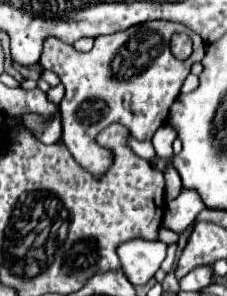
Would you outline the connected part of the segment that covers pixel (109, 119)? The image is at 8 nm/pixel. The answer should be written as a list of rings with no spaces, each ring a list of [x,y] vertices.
[[[165,20],[143,22],[123,32],[95,38],[95,46],[87,54],[77,52],[73,46],[59,42],[57,38],[47,38],[43,44],[39,64],[45,70],[55,72],[65,86],[65,96],[61,100],[63,142],[73,158],[89,172],[99,176],[111,166],[111,154],[95,142],[95,134],[109,124],[119,122],[127,126],[137,140],[151,140],[155,130],[165,124],[169,108],[179,96],[191,66],[201,62],[205,54],[203,40],[197,34],[191,34],[191,58],[177,60],[169,50],[169,38],[177,30],[185,32],[187,26]]]

